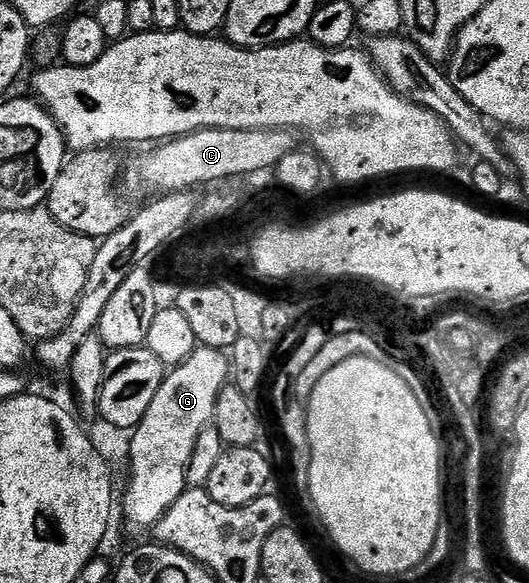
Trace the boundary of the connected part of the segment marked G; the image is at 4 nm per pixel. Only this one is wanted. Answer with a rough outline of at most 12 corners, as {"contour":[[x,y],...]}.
{"contour":[[200,345],[130,435],[129,525],[150,531],[188,489],[232,363]]}

